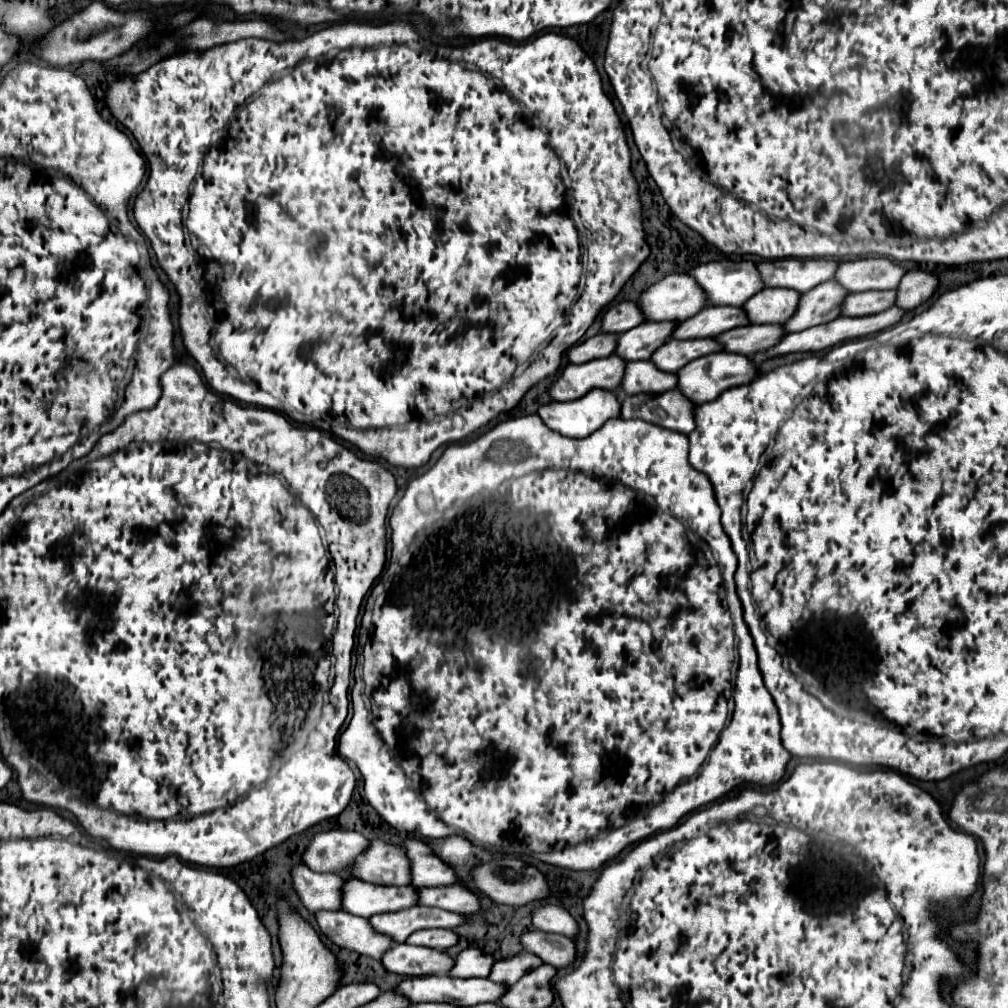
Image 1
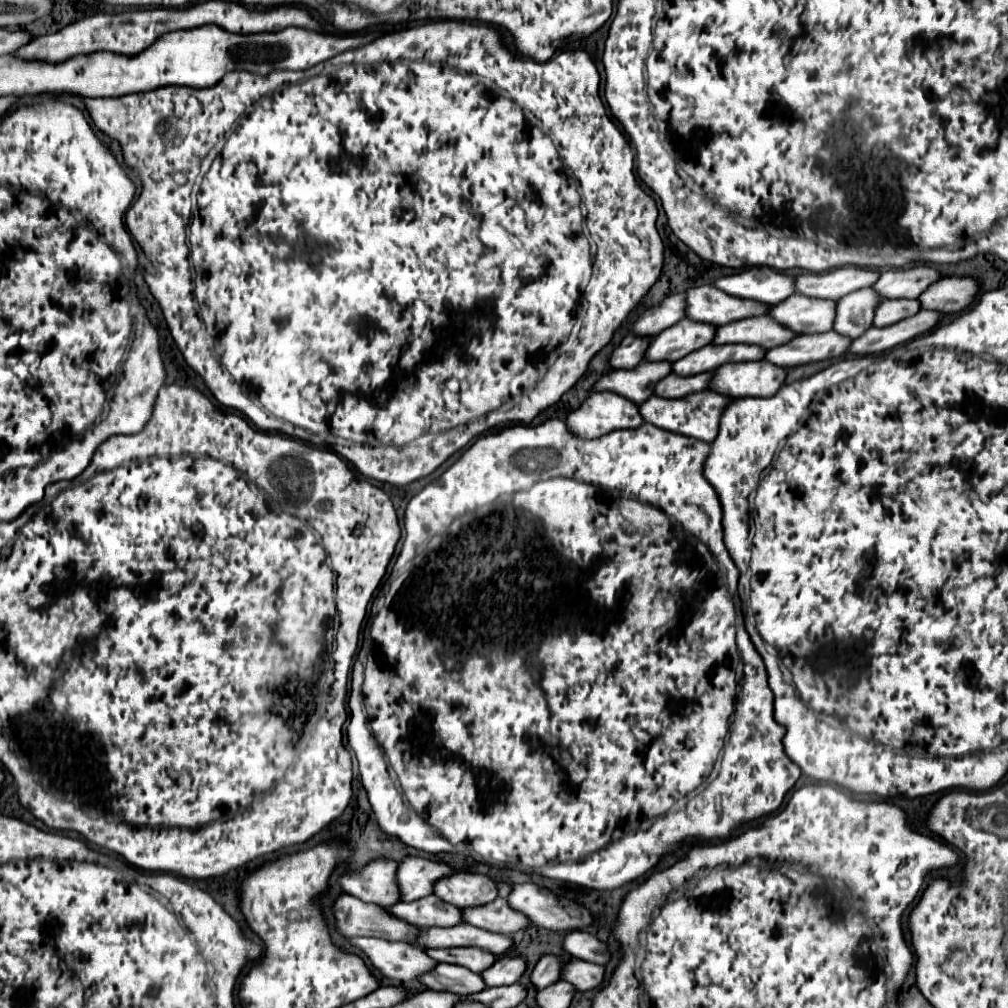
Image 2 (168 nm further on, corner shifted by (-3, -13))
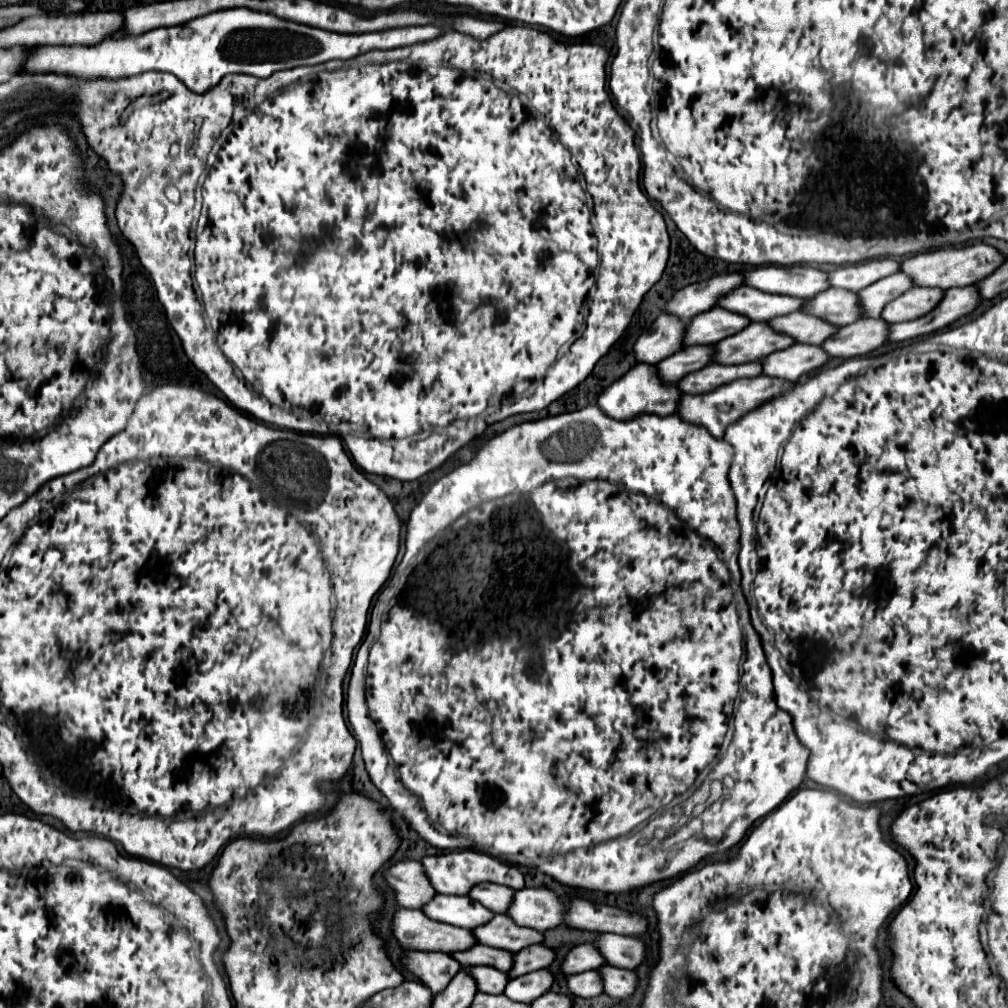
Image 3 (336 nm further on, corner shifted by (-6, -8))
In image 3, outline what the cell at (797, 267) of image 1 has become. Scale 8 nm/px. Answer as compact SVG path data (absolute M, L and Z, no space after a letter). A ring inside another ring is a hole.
M892 258L868 260L862 264L854 264L854 266L842 266L834 272L830 272L830 284L836 288L846 288L846 290L858 292L898 270L900 270L900 262L896 262Z

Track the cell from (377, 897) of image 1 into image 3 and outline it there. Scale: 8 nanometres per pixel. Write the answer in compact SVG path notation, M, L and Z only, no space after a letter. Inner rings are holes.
M438 894L422 910L432 920L468 928L468 930L478 928L480 924L486 924L494 916L494 912L488 912L488 908L484 908L482 904L476 904L476 900L472 902L472 898L446 896L446 894Z

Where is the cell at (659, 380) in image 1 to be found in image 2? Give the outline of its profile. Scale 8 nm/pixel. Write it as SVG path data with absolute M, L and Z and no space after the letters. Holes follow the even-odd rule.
M701 373L697 377L677 377L677 375L667 375L663 379L659 379L653 387L653 395L657 397L665 397L665 399L679 399L685 397L689 393L697 393L703 391L709 381L709 373Z

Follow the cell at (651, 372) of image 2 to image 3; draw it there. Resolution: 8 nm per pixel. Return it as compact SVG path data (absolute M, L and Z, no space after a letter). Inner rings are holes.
M692 346L692 348L682 348L680 352L668 356L666 360L662 360L658 364L658 372L660 378L664 382L676 382L680 380L680 376L686 376L688 372L696 372L708 364L712 364L712 348L700 348L700 346Z

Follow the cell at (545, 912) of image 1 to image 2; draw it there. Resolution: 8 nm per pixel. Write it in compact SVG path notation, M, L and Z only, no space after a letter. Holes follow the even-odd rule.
M569 931L563 937L563 949L583 961L591 961L591 963L601 963L605 965L609 961L609 953L607 947L591 933L587 931Z

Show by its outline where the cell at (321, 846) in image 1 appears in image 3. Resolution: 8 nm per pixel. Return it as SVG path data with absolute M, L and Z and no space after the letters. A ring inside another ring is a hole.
M404 860L394 864L386 872L388 884L396 890L398 904L404 908L422 908L436 896L428 876L424 876L424 866L418 860Z

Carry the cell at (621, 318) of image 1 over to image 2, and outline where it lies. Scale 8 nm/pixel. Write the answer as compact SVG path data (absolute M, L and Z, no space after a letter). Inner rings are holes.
M671 295L663 303L647 309L633 325L631 333L637 337L655 337L667 327L685 317L685 295Z

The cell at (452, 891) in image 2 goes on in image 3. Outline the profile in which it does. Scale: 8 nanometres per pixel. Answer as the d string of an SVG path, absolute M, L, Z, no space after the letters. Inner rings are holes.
M486 882L486 884L474 886L468 896L472 900L478 900L480 904L484 904L494 914L504 914L504 908L508 908L508 904L512 904L512 892L516 892L516 890L508 888L508 886Z

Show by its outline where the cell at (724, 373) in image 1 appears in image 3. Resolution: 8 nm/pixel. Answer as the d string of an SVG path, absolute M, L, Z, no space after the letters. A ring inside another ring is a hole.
M794 344L786 350L774 352L762 360L766 376L778 376L790 382L798 382L802 376L822 368L830 356L812 344Z

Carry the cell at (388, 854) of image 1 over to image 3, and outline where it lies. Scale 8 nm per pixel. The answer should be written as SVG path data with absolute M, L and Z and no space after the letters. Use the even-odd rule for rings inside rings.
M456 850L456 852L438 854L438 856L426 856L422 860L422 864L426 866L426 874L428 874L432 886L440 894L466 896L472 890L472 886L482 884L482 882L504 884L504 886L510 886L510 888L516 888L516 890L524 888L524 878L514 864L506 864L498 858L492 858L492 856L488 856L484 852L476 852L476 850Z

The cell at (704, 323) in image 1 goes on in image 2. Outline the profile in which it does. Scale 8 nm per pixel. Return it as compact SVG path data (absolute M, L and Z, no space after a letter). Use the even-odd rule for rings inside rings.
M759 315L759 317L747 317L717 327L711 345L745 343L745 345L759 345L763 349L773 349L791 339L793 339L793 331L785 329L773 319L769 321L769 317Z

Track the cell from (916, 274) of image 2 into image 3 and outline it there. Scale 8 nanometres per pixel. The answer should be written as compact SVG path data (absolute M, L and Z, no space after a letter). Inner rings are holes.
M972 244L966 248L940 248L934 252L916 254L902 262L902 272L906 272L916 286L938 286L942 290L954 288L954 286L972 286L976 280L984 280L988 272L994 272L998 264L1004 264L1004 256L988 246L988 244Z

